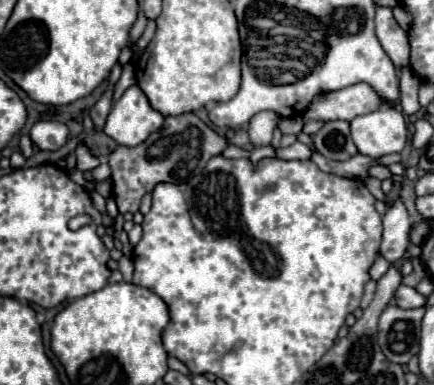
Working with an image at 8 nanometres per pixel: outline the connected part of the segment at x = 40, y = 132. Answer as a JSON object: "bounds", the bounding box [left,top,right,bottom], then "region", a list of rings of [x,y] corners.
{"bounds":[29,120,67,150],"region":[[[43,120],[43,122],[33,124],[29,136],[31,136],[31,142],[39,150],[59,150],[67,140],[67,126],[61,122]]]}

